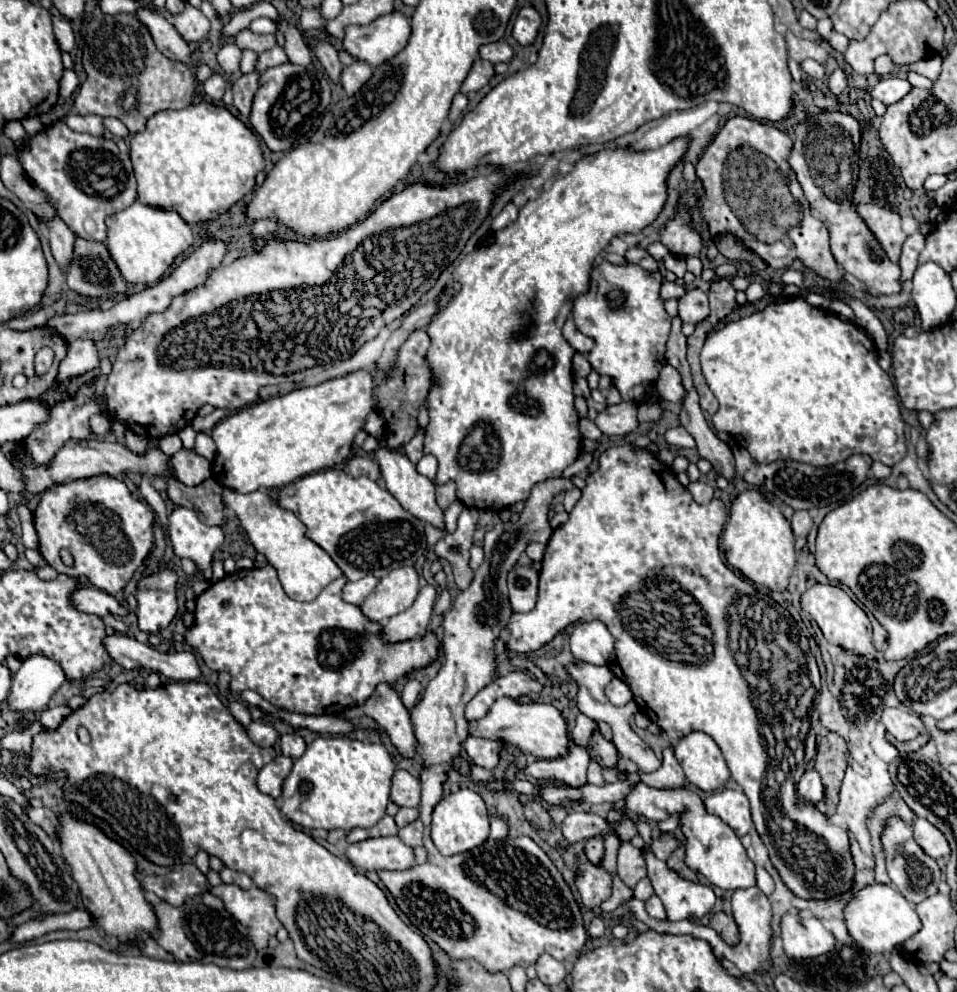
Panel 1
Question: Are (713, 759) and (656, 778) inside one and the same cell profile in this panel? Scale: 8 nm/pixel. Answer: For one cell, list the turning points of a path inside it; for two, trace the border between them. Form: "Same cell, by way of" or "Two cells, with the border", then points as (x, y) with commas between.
Two cells, with the border (673, 745), (675, 758), (677, 758), (679, 764), (681, 765), (681, 768), (683, 768), (687, 784)

